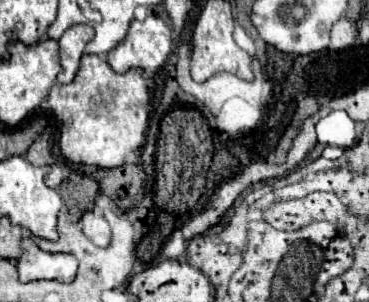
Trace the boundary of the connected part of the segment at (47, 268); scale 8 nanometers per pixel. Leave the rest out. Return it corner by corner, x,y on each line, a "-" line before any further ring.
31,238
21,240
23,254
17,260
19,282
59,280
73,282
77,274
77,260
71,254
49,254
37,248

